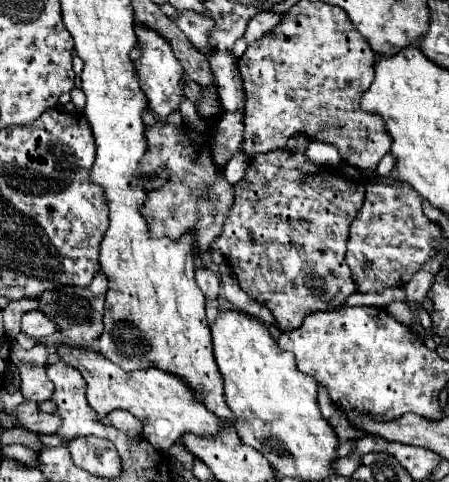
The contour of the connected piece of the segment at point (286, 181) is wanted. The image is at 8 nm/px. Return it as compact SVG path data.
M282 150L278 152L266 152L266 154L258 154L258 156L252 156L250 158L250 164L248 164L248 170L246 170L246 176L234 186L234 204L230 206L228 210L228 216L226 216L226 222L224 222L224 228L222 228L222 234L212 242L212 248L220 250L226 258L226 262L230 264L230 268L234 270L242 290L254 298L256 302L264 304L276 318L276 324L278 324L278 330L280 332L290 332L294 328L298 328L302 324L302 320L314 312L320 312L320 310L334 310L338 308L350 294L356 292L356 284L350 276L350 268L346 266L344 262L344 252L346 252L346 244L348 244L348 228L354 220L354 216L358 214L358 208L362 206L364 202L364 184L358 184L358 182L348 182L344 180L340 174L336 174L336 170L328 168L328 166L314 166L306 160L304 156L304 150L296 152L296 154L288 154Z

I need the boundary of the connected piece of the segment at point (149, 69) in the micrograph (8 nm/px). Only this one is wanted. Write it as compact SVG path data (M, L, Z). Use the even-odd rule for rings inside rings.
M136 24L136 36L138 36L138 46L144 48L144 54L140 60L136 60L136 70L138 70L138 80L140 86L148 98L148 108L152 114L156 114L158 118L166 120L174 110L180 108L180 102L186 98L184 96L184 70L182 64L178 64L178 58L174 56L174 50L170 48L170 44L158 36L158 32Z

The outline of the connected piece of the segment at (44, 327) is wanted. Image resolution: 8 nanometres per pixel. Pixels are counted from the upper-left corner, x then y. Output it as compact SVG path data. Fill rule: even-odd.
M32 310L32 312L22 314L22 332L28 334L30 338L38 340L38 338L44 338L44 336L50 336L52 332L56 332L56 326L42 312Z

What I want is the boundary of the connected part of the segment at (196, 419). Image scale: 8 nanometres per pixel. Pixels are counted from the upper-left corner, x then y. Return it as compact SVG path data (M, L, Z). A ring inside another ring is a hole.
M64 344L60 356L64 358L64 362L82 372L88 384L88 402L100 414L100 418L112 410L130 412L142 422L142 436L160 452L168 452L170 446L178 444L186 432L196 436L216 436L226 428L226 422L210 412L180 376L162 372L160 368L124 372L100 352L76 344Z

